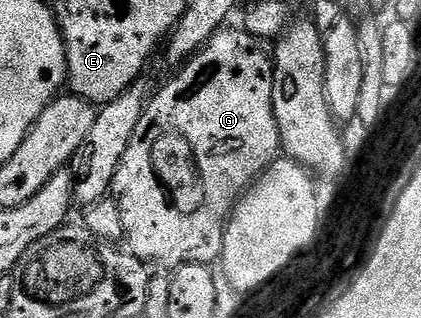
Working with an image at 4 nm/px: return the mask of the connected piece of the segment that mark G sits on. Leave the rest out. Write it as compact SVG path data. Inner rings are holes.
M224 27L217 30L214 35L207 40L193 56L188 57L183 69L159 94L152 96L148 100L141 119L137 123L137 131L129 139L129 147L125 147L125 155L117 167L115 184L113 186L113 196L121 207L121 223L123 224L123 235L126 248L134 257L139 258L144 263L156 261L159 265L171 265L178 267L184 263L197 263L205 265L215 263L223 256L223 240L227 230L227 219L231 215L231 210L235 208L235 202L247 192L250 184L255 178L267 170L272 163L280 156L281 138L277 119L273 111L273 75L275 67L272 58L262 49L260 42L252 37L246 29L242 27Z

